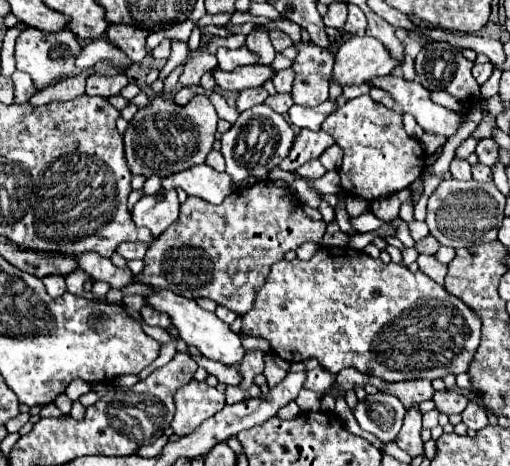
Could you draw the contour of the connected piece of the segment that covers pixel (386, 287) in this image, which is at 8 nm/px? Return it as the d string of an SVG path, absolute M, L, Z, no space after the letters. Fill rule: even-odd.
M330 246L320 248L308 262L302 262L298 258L292 260L292 262L286 262L286 260L276 262L272 266L272 272L266 278L264 286L258 290L252 310L242 316L242 332L248 334L248 336L254 336L254 338L268 340L272 352L278 358L286 360L286 362L304 362L308 358L316 358L320 362L320 366L330 370L332 374L338 374L344 368L356 368L358 372L364 372L364 374L370 374L370 376L378 376L384 382L400 382L400 380L414 380L414 378L434 380L434 378L444 378L446 374L468 372L470 362L474 360L476 348L480 346L480 328L482 328L482 322L480 322L478 314L470 306L466 306L462 300L458 300L456 296L448 294L444 286L436 284L426 274L422 274L422 272L412 274L406 266L400 266L400 264L394 264L394 262L384 264L380 258L374 260L368 254L364 254L362 250L330 248Z

